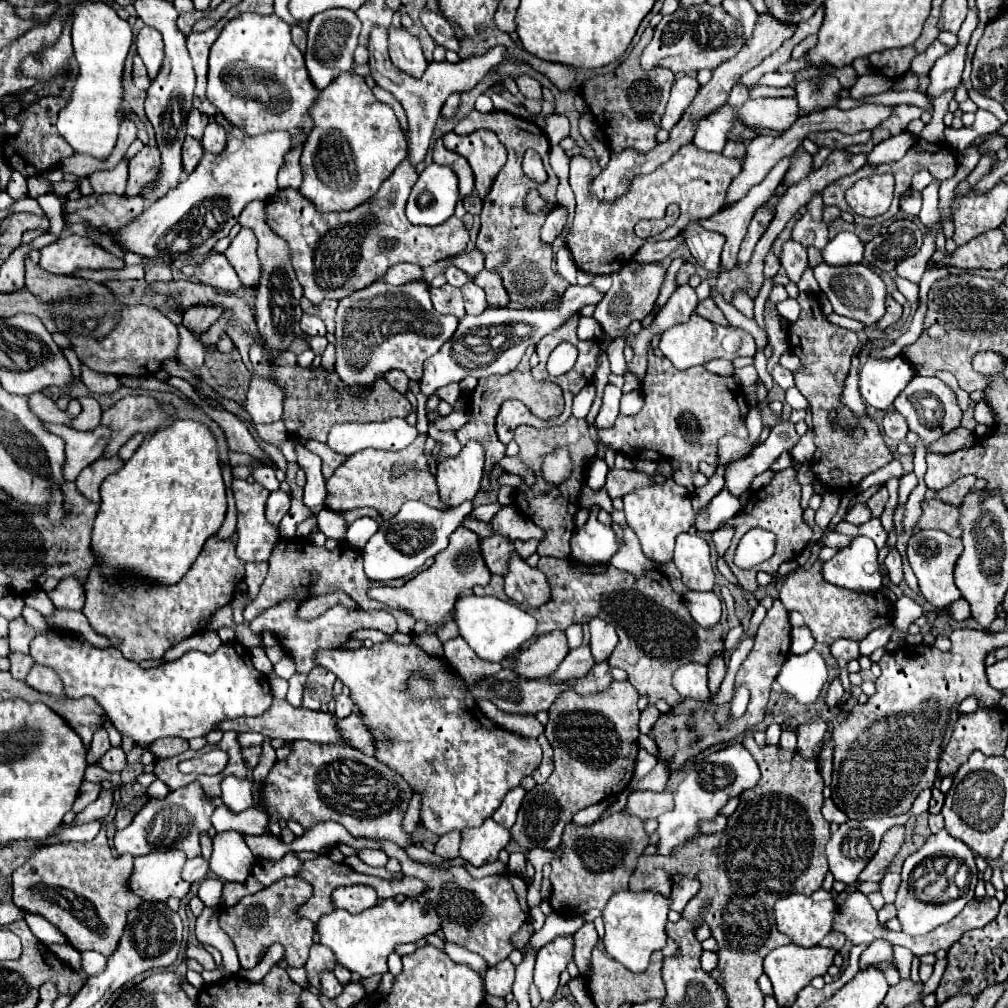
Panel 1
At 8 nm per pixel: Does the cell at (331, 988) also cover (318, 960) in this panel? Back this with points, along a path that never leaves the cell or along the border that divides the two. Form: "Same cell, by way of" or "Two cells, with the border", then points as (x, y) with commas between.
Two cells, with the border (319, 992), (321, 985), (320, 977), (322, 976), (322, 973), (325, 973), (326, 971), (333, 971)

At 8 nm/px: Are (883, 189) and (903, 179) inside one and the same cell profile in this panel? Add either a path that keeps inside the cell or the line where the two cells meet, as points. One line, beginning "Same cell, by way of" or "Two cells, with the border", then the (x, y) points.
Two cells, with the border (854, 213), (863, 217), (874, 218), (884, 215), (890, 210), (894, 200), (895, 174), (877, 173)

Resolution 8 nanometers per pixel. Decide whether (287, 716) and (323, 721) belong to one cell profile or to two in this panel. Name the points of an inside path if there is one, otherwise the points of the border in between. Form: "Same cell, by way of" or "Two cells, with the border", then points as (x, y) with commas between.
Same cell, by way of (307, 725)

